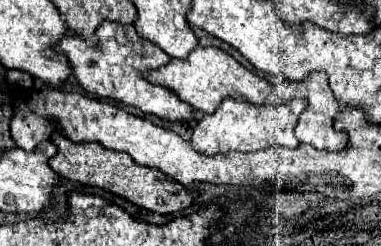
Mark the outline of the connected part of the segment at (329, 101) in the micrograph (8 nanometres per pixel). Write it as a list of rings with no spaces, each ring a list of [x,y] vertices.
[[[313,74],[313,102],[307,104],[297,124],[297,138],[303,144],[311,144],[319,150],[345,150],[347,134],[335,132],[333,122],[341,114],[341,108],[327,84],[327,74]]]

